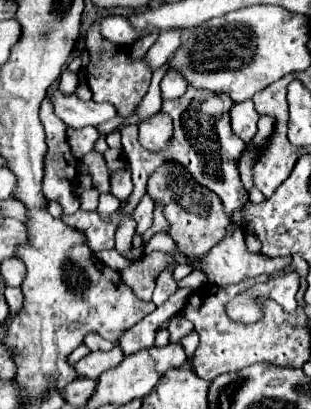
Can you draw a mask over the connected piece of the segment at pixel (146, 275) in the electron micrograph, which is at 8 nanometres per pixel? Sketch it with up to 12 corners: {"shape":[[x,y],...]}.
{"shape":[[159,251],[134,260],[120,278],[150,302],[154,282],[172,256]]}

